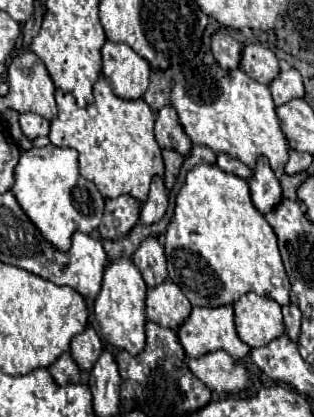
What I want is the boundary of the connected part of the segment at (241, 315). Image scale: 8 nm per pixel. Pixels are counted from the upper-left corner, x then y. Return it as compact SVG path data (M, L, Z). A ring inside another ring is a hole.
M249 291L233 303L233 309L237 333L249 347L263 347L285 331L281 305L269 297Z

